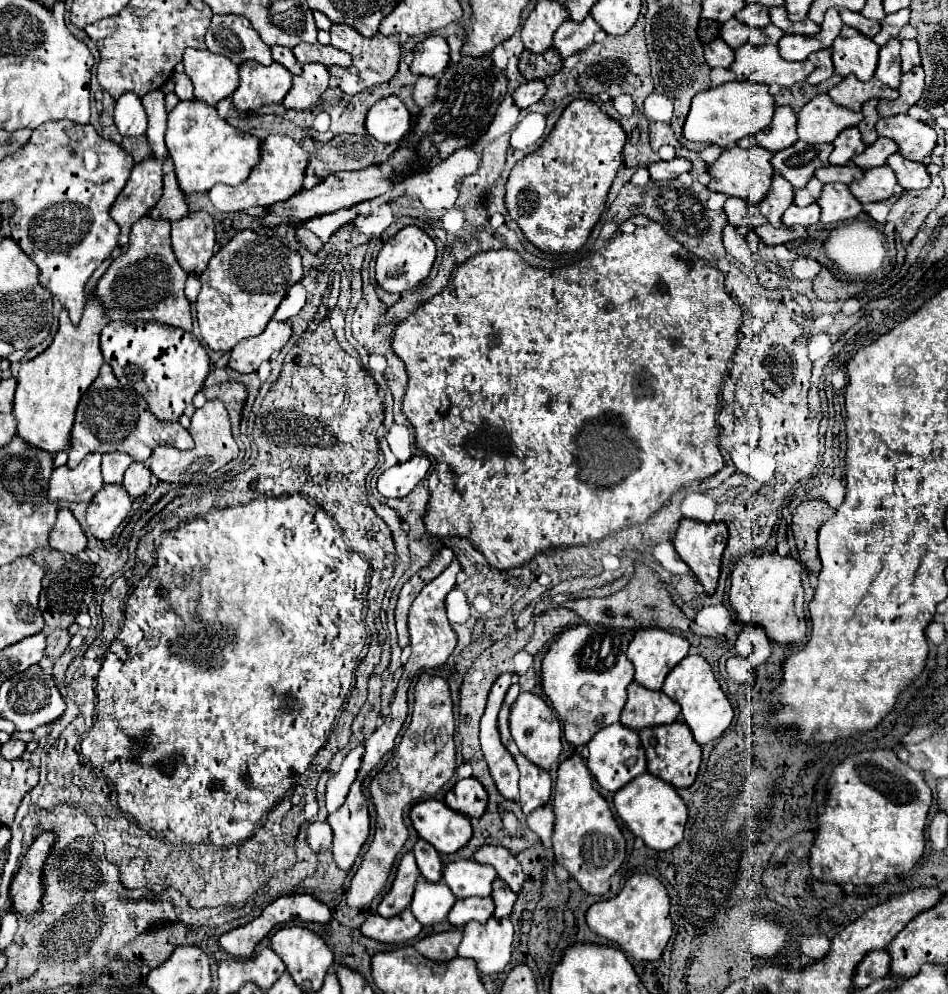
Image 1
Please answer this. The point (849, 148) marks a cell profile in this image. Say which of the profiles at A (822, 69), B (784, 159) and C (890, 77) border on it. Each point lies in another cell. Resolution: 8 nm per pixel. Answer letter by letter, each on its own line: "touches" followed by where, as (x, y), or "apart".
A: apart
B: touches (830, 153)
C: apart

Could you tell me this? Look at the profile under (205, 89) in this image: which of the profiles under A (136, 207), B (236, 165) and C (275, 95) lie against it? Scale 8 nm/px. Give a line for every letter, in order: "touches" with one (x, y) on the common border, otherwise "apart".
A: apart
B: touches (205, 102)
C: touches (239, 82)

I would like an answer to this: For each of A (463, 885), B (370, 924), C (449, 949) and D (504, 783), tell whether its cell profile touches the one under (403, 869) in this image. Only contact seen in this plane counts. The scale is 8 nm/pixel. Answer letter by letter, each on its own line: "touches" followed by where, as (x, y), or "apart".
A: apart
B: touches (393, 915)
C: apart
D: apart

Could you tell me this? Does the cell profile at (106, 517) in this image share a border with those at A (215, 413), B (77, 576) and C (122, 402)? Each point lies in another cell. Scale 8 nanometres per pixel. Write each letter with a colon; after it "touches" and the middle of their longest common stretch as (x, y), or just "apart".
A: apart
B: apart
C: apart

